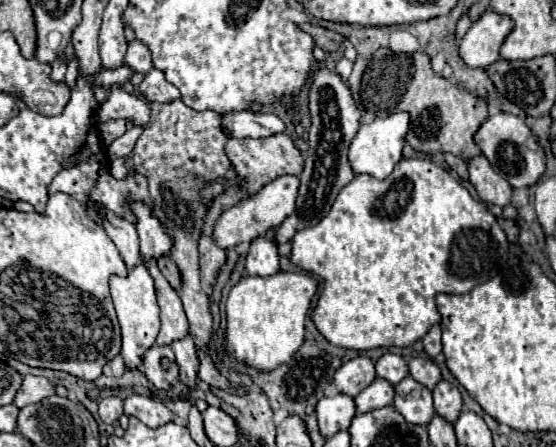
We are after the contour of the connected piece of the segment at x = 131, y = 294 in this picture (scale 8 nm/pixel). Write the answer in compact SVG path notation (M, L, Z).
M138 264L134 270L128 272L128 278L110 276L110 292L114 300L114 308L118 312L118 322L122 328L122 352L124 366L130 372L140 370L144 354L156 344L156 336L160 330L160 306L156 300L154 280L148 274L144 264Z

